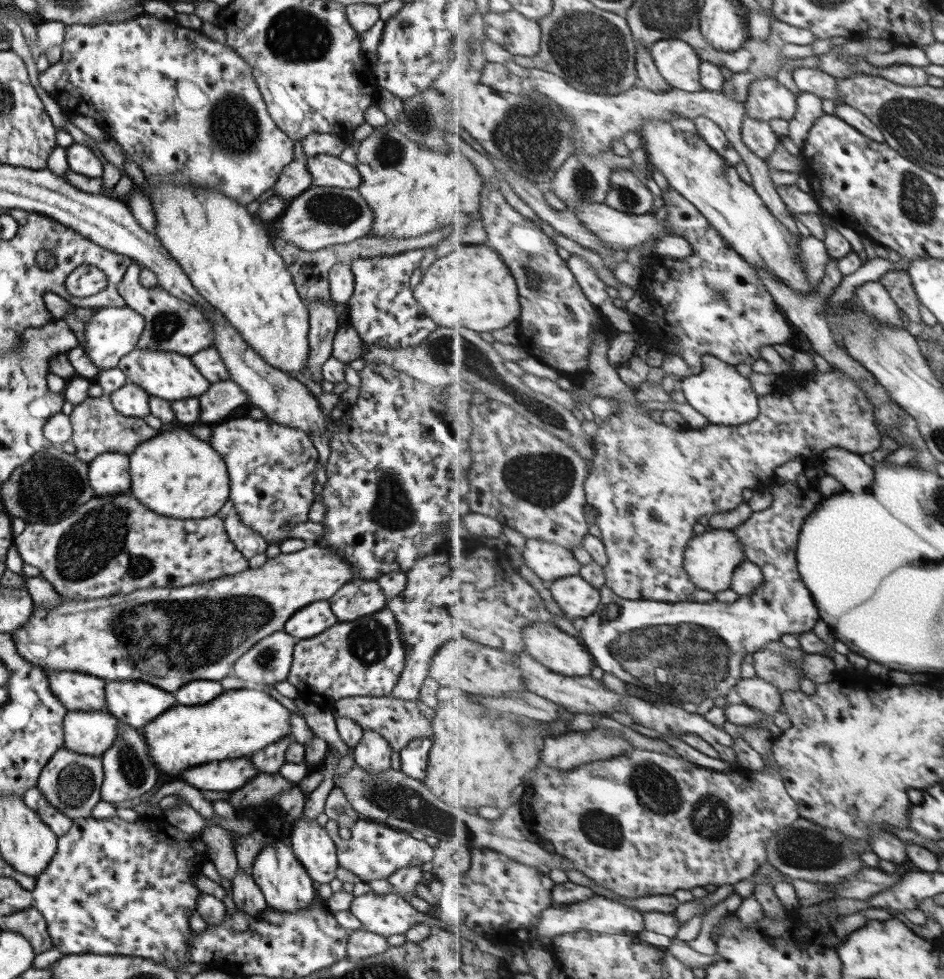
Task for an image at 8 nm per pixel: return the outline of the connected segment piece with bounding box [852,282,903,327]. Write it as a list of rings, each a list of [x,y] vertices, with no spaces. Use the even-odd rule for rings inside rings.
[[[867,282],[859,286],[852,300],[855,300],[857,305],[861,305],[861,309],[869,313],[869,317],[875,317],[877,321],[892,324],[892,326],[903,326],[901,308],[883,284]]]

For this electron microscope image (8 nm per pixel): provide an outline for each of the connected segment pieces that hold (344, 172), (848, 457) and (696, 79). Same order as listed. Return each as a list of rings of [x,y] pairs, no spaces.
[[[315,155],[304,160],[311,179],[311,186],[356,189],[360,183],[359,173],[353,165],[343,162],[339,157]]]
[[[837,446],[829,448],[823,458],[827,474],[837,478],[839,482],[842,482],[846,486],[847,490],[851,490],[851,492],[869,492],[869,490],[872,490],[876,479],[876,470],[874,466],[865,464],[860,454],[851,452],[847,447],[839,448]]]
[[[660,38],[652,44],[650,53],[671,88],[687,92],[705,90],[700,78],[703,60],[688,41]]]

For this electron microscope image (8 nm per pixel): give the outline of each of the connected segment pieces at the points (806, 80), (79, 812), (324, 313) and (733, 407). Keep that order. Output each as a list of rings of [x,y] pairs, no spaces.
[[[800,67],[793,71],[793,80],[800,92],[814,92],[821,98],[840,98],[837,91],[837,77],[827,74],[821,69]]]
[[[62,746],[53,753],[53,757],[49,758],[41,770],[36,786],[43,799],[69,819],[88,818],[91,809],[100,801],[102,778],[101,756],[73,753]]]
[[[311,302],[306,306],[308,310],[309,328],[307,331],[308,362],[304,374],[306,378],[321,382],[321,365],[331,357],[333,336],[338,329],[337,316],[335,316],[334,304],[321,304]]]
[[[715,356],[704,357],[704,371],[690,374],[679,382],[679,389],[685,394],[687,403],[707,418],[710,424],[738,426],[752,423],[760,416],[760,397],[757,397],[751,380],[741,376],[737,368]]]

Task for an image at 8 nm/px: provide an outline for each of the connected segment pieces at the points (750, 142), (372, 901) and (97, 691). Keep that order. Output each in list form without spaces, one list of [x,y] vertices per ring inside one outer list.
[[[745,115],[739,137],[746,150],[751,150],[758,158],[766,160],[779,146],[781,136],[774,131],[770,121]]]
[[[373,892],[355,896],[352,898],[348,911],[362,924],[362,929],[381,936],[393,936],[393,934],[406,934],[410,926],[414,924],[427,924],[433,926],[438,920],[431,914],[426,915],[413,909],[401,896],[397,894],[377,895]]]
[[[43,670],[51,694],[54,694],[65,707],[75,712],[93,712],[105,709],[105,680],[73,671]]]

